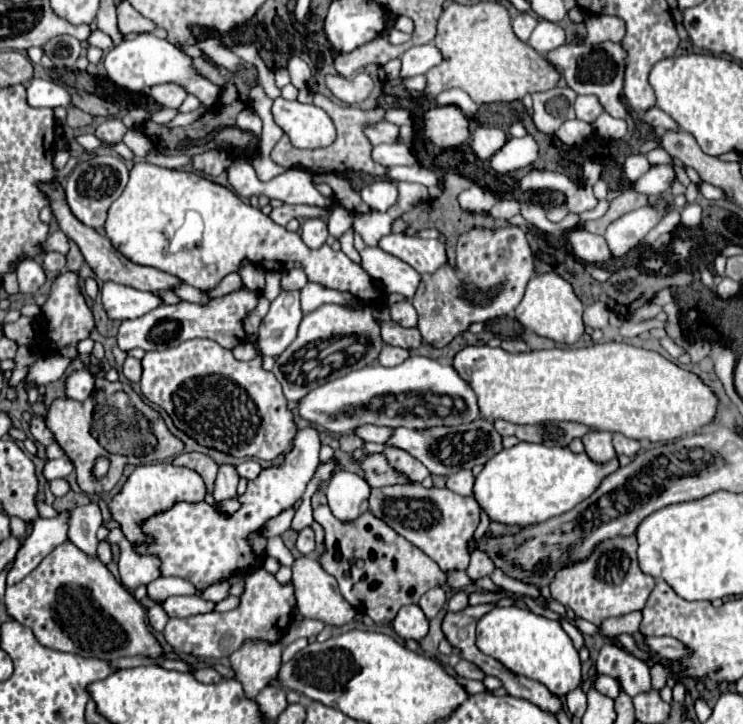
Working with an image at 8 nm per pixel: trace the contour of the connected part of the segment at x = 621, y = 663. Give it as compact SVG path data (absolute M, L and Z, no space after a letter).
M613 645L601 647L599 657L597 657L597 673L619 677L625 693L631 697L651 691L649 665Z

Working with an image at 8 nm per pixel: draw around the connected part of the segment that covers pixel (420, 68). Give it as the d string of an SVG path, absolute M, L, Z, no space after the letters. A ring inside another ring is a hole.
M425 43L425 45L417 45L407 49L401 55L401 71L399 71L399 79L389 79L389 85L399 85L403 79L411 79L415 75L427 73L431 67L441 63L441 51L433 45L433 43Z

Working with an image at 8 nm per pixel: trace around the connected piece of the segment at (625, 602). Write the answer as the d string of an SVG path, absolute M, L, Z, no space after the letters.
M627 537L607 539L599 547L595 547L593 555L587 561L559 571L559 575L551 583L551 593L559 603L573 609L577 617L601 625L601 621L607 617L619 617L643 609L653 587L655 579L651 575L645 575L637 563L637 539Z

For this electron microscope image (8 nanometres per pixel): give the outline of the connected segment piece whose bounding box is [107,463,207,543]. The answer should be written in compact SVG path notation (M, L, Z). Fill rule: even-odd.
M155 463L155 465L139 465L121 485L121 489L107 501L111 517L121 525L125 537L135 543L135 539L143 539L139 535L139 519L147 519L147 515L155 515L155 511L163 511L163 507L171 507L179 499L199 501L205 499L205 483L201 475L189 467L175 467L171 463Z

